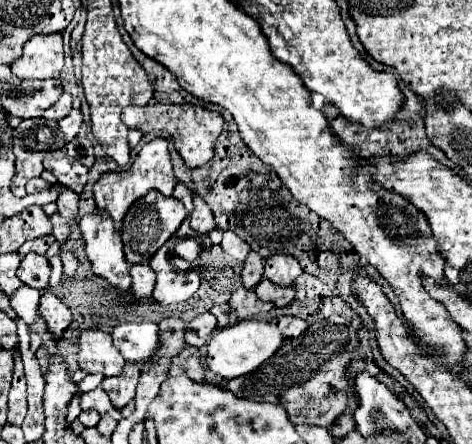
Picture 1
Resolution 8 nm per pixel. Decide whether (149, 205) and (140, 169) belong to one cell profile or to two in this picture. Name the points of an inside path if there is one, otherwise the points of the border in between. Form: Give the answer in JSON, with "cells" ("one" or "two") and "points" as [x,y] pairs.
{"cells":"two","points":[[120,230],[129,207],[137,199],[143,198],[143,195],[146,195],[150,190],[161,191],[163,195],[168,196],[173,194]]}

